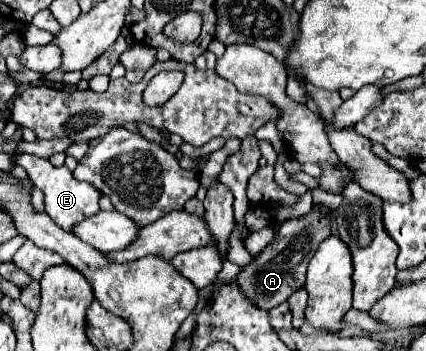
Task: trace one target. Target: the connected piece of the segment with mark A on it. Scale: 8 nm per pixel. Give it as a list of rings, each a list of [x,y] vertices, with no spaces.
[[[314,205],[306,217],[288,221],[278,229],[272,243],[258,255],[254,255],[254,261],[236,275],[234,283],[244,291],[244,295],[252,301],[252,305],[256,305],[258,309],[272,309],[284,303],[296,289],[304,287],[306,267],[314,257],[314,253],[318,251],[318,245],[330,235],[328,223],[330,215],[322,217],[318,207]]]

